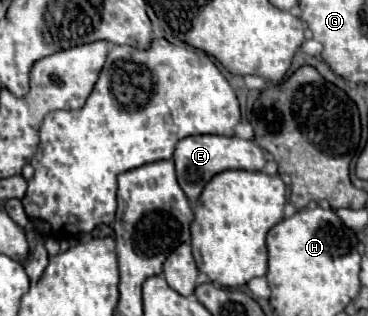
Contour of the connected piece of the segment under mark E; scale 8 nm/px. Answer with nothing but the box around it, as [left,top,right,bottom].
[174,136,266,204]

